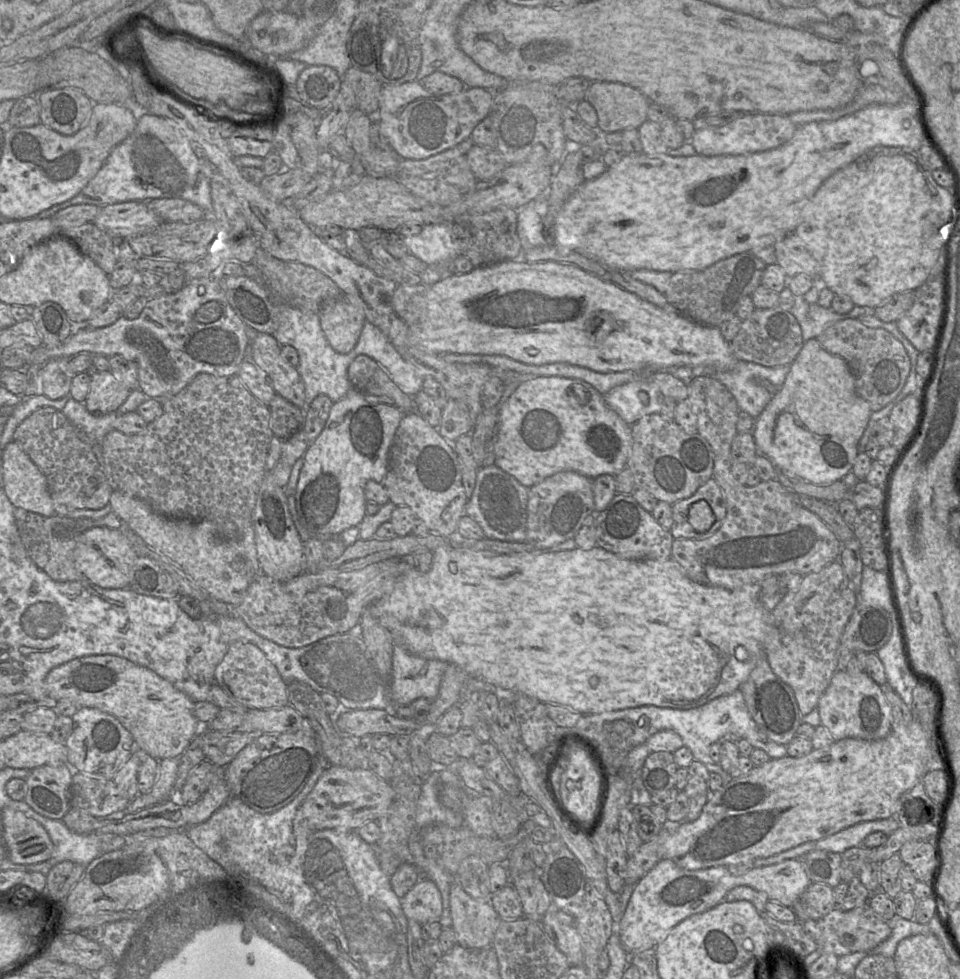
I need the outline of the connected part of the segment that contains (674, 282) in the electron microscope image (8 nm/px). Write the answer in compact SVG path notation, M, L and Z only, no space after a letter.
M751 251L737 253L702 270L672 273L664 296L682 315L703 325L719 327L736 315L743 299L751 296L761 284L765 267L766 264Z

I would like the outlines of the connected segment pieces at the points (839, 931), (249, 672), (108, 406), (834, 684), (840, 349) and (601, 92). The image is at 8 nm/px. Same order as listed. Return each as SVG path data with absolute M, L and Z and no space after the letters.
M868 903L848 911L842 911L835 907L818 920L818 924L821 929L821 937L816 941L818 944L816 950L821 954L835 954L838 957L872 950L891 934L889 923L882 920Z
M246 641L230 644L223 660L216 667L215 682L221 688L226 685L231 697L246 707L270 709L289 705L288 686L277 668L257 646Z
M112 372L91 376L90 389L85 399L86 409L94 416L116 412L131 390Z
M836 670L820 696L817 709L823 725L834 741L844 738L878 740L891 731L891 709L878 685L868 674Z
M848 318L837 321L825 329L817 340L827 352L840 356L847 363L854 377L857 394L868 402L872 412L884 408L903 389L910 371L910 358L902 343L885 329L870 328L857 318Z
M591 82L585 99L596 110L598 126L606 133L638 129L648 119L650 100L629 85Z

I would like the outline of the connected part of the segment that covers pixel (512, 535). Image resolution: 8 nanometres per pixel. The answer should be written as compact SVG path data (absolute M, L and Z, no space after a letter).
M491 465L479 468L476 484L465 506L465 515L476 521L485 538L506 542L526 542L527 504L529 488L499 467Z

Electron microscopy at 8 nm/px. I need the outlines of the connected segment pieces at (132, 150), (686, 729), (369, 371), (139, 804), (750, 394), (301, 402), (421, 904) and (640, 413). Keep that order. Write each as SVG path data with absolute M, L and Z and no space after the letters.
M139 112L134 131L117 145L98 173L73 198L56 204L37 218L51 218L58 211L72 205L106 205L159 198L181 198L188 200L211 216L211 178L216 168L208 161L199 159L191 147L192 141L171 119Z
M737 689L730 694L717 697L708 703L688 710L662 708L656 706L640 706L626 708L599 714L583 715L574 727L564 734L564 743L570 741L595 742L598 744L600 732L606 724L617 720L624 720L632 725L632 734L629 737L629 749L643 744L650 736L662 731L672 730L676 732L687 747L693 758L701 762L709 772L718 773L723 783L728 783L732 777L723 770L718 763L714 763L709 756L710 746L717 742L727 740L730 735L747 740L754 748L760 748L771 759L782 758L787 755L787 748L783 744L773 741L762 742L758 738L758 724L751 718L742 692Z
M359 355L349 365L347 370L351 387L364 395L387 396L394 400L395 407L404 414L414 411L413 397L406 395L389 377L387 371L373 359Z
M165 758L158 761L159 777L151 791L147 794L138 794L122 811L124 814L138 812L170 798L177 778L179 758Z
M737 360L734 367L727 371L710 371L710 375L727 387L731 394L735 397L739 410L747 412L754 419L757 419L766 406L771 402L771 395L765 388L754 382L755 377L761 377L770 381L770 383L782 386L789 373L790 365L782 365L776 367L766 367L757 363Z
M259 333L251 342L252 359L276 394L299 408L305 406L304 382L297 368L285 361L273 335Z
M421 878L401 899L403 912L418 923L438 921L442 913L442 897L436 884Z
M644 379L617 386L603 397L607 406L629 425L644 416L659 413L665 398L657 384Z

